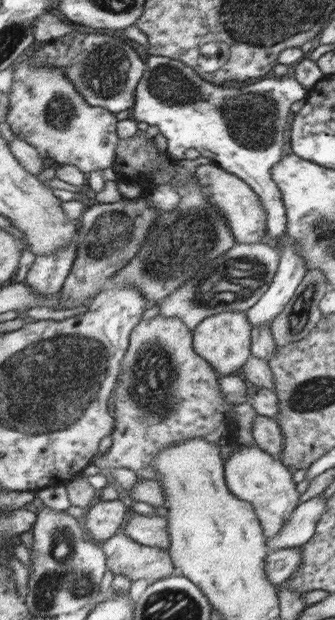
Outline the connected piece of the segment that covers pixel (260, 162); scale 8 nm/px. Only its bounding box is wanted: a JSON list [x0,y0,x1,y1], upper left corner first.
[131,56,307,243]

